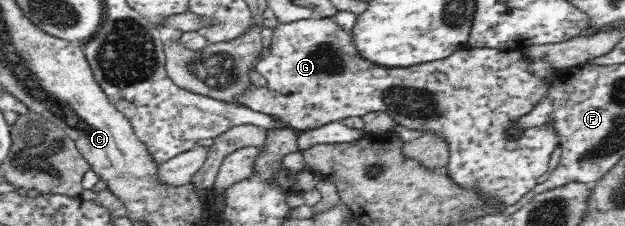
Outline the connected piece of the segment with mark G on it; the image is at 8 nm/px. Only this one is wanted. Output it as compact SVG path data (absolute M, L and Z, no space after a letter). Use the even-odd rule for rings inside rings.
M315 16L274 29L271 45L254 67L268 81L266 86L252 84L236 96L236 102L256 112L264 112L296 131L320 128L330 122L342 122L371 112L385 112L397 124L419 134L434 133L446 142L449 149L447 176L456 184L466 190L477 190L485 200L511 205L529 193L536 186L536 180L548 172L550 154L559 146L558 134L552 125L526 130L517 128L517 120L542 102L551 87L551 80L547 82L545 78L550 70L537 74L528 72L531 61L521 51L468 47L442 60L409 68L385 68L364 60L352 43L352 32L344 31L334 18Z

